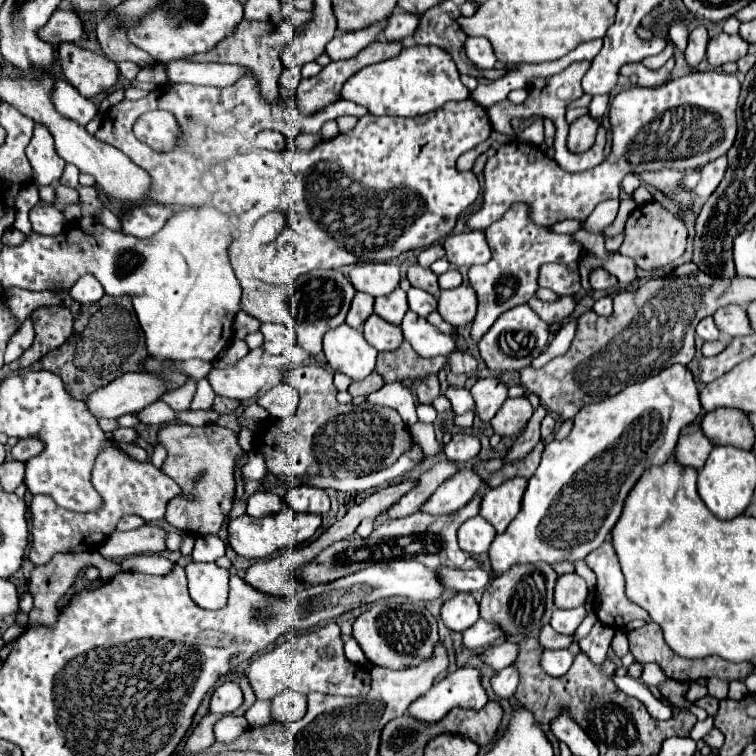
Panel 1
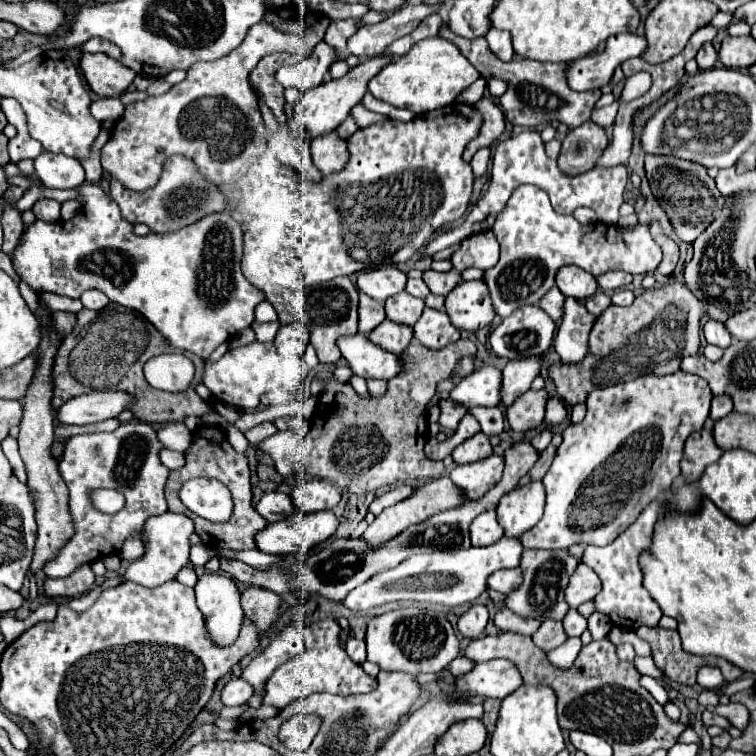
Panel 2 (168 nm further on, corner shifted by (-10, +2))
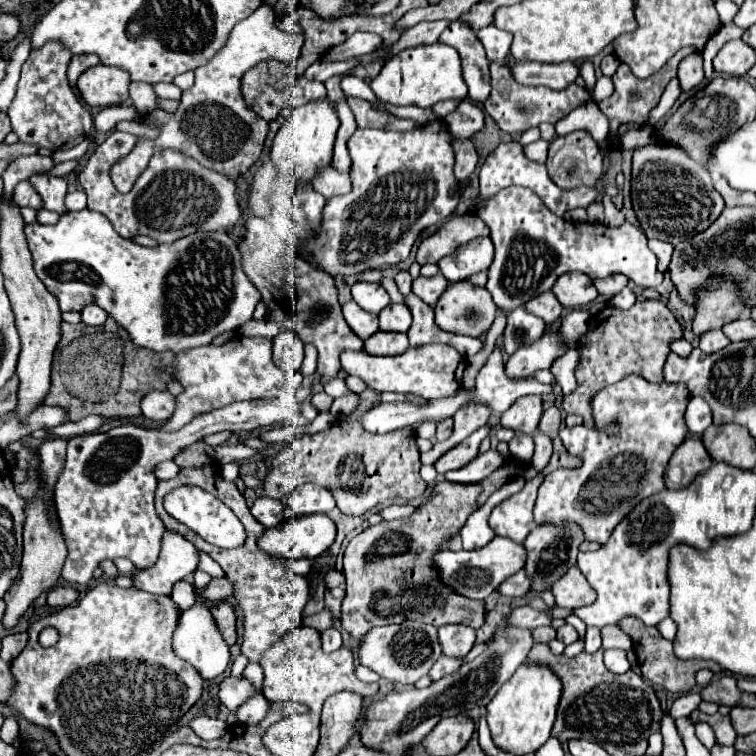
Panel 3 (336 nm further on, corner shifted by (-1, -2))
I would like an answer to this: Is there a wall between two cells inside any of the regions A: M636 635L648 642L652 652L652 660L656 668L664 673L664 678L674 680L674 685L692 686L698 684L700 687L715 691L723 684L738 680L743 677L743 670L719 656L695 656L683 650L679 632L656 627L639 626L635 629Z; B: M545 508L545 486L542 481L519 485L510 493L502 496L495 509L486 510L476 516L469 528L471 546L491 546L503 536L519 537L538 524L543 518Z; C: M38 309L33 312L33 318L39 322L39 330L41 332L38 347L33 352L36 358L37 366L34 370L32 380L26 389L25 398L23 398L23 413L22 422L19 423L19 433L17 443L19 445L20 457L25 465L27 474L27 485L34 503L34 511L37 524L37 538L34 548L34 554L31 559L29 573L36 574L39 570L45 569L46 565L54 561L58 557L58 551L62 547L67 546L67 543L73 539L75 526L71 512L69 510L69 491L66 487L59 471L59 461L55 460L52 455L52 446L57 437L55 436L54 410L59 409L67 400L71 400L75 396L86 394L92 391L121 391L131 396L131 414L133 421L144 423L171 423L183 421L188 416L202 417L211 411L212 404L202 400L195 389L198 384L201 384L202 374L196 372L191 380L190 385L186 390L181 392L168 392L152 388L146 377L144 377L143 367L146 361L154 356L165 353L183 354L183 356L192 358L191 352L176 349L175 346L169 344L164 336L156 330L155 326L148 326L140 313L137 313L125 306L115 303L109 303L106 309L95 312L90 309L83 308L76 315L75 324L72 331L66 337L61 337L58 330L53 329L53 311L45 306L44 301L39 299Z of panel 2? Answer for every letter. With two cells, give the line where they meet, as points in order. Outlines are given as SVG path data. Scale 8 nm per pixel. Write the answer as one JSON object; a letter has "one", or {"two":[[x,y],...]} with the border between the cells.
{"A":{"two":[[725,682],[720,670],[716,666],[704,665],[696,672],[697,683]]},"B":{"two":[[495,509],[496,519],[502,527],[504,535]]},"C":{"two":[[63,337],[55,353],[51,369],[52,397],[50,403],[54,409]]}}

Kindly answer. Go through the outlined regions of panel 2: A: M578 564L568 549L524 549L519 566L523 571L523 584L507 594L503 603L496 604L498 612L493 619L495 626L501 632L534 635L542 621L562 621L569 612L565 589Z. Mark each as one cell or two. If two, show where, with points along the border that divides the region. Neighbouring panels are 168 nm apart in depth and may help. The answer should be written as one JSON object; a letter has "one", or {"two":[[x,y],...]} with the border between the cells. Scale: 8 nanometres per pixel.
{"A":{"two":[[498,611],[503,608],[509,608],[515,613],[524,614],[541,621]]}}

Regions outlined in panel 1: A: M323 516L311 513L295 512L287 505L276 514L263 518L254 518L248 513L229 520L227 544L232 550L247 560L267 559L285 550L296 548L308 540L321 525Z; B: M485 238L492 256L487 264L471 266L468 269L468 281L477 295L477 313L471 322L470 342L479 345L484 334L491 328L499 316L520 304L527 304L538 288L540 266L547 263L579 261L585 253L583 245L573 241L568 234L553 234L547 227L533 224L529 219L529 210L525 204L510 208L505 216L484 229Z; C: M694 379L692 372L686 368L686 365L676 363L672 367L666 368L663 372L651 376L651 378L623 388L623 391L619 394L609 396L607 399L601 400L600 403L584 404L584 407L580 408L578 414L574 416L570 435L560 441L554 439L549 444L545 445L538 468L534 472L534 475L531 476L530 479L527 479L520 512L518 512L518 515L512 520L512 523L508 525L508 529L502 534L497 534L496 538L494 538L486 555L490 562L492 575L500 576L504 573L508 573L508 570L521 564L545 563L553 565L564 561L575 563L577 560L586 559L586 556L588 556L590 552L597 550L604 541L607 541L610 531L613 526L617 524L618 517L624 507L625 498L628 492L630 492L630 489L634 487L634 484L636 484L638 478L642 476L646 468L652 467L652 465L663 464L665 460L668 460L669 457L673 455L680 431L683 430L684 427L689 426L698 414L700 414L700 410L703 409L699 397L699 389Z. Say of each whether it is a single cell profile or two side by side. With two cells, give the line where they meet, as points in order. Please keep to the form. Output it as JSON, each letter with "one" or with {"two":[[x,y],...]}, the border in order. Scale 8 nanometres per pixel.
{"A":"one","B":"one","C":"one"}

